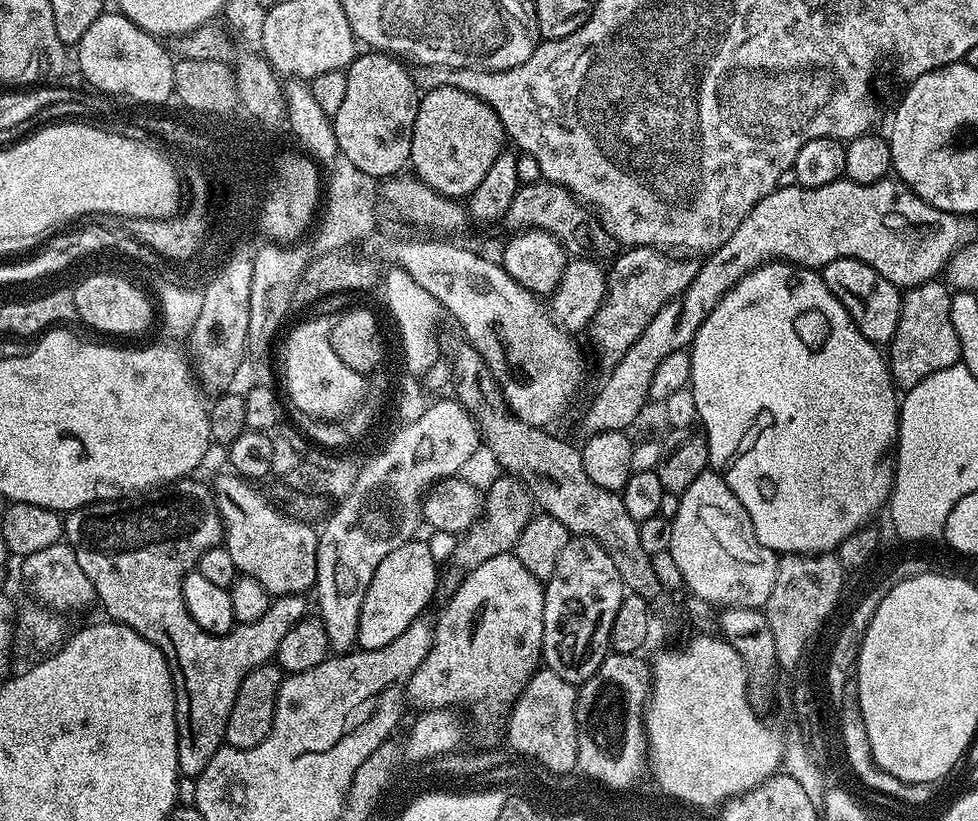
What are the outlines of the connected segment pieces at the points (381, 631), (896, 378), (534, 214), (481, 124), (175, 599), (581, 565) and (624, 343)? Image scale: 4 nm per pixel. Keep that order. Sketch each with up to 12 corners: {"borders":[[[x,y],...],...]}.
{"borders":[[[431,546],[390,550],[362,598],[356,644],[378,650],[433,603]],[[949,285],[903,293],[887,357],[897,389],[960,363]],[[520,184],[502,224],[550,234],[576,258],[617,240],[557,184]],[[477,96],[419,97],[410,164],[467,198],[505,148]],[[209,485],[84,504],[63,539],[105,617],[168,659],[180,775],[224,744],[287,623],[212,636],[184,579],[224,535]],[[572,538],[544,589],[543,667],[585,684],[626,595]],[[628,246],[606,272],[590,325],[623,356],[654,314],[694,282],[700,264]]]}

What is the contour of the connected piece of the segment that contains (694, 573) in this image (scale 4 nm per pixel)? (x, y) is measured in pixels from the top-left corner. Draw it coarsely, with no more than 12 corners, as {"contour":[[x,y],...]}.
{"contour":[[719,472],[679,497],[667,555],[720,610],[763,609],[778,556]]}

